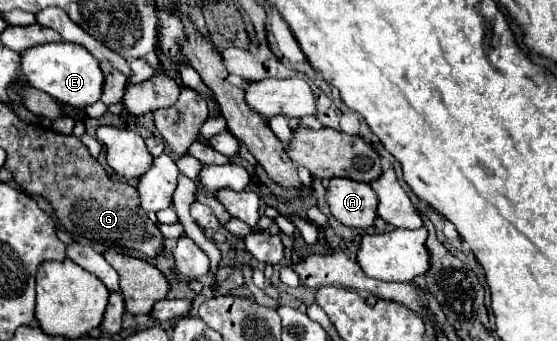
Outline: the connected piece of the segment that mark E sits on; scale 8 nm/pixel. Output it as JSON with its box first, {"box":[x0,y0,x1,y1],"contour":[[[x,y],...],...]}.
{"box":[22,42,102,108],"contour":[[[50,42],[24,50],[22,58],[22,74],[30,80],[30,86],[48,92],[62,104],[70,104],[74,108],[86,108],[100,100],[102,94],[102,70],[98,60],[80,44],[72,42]]]}

